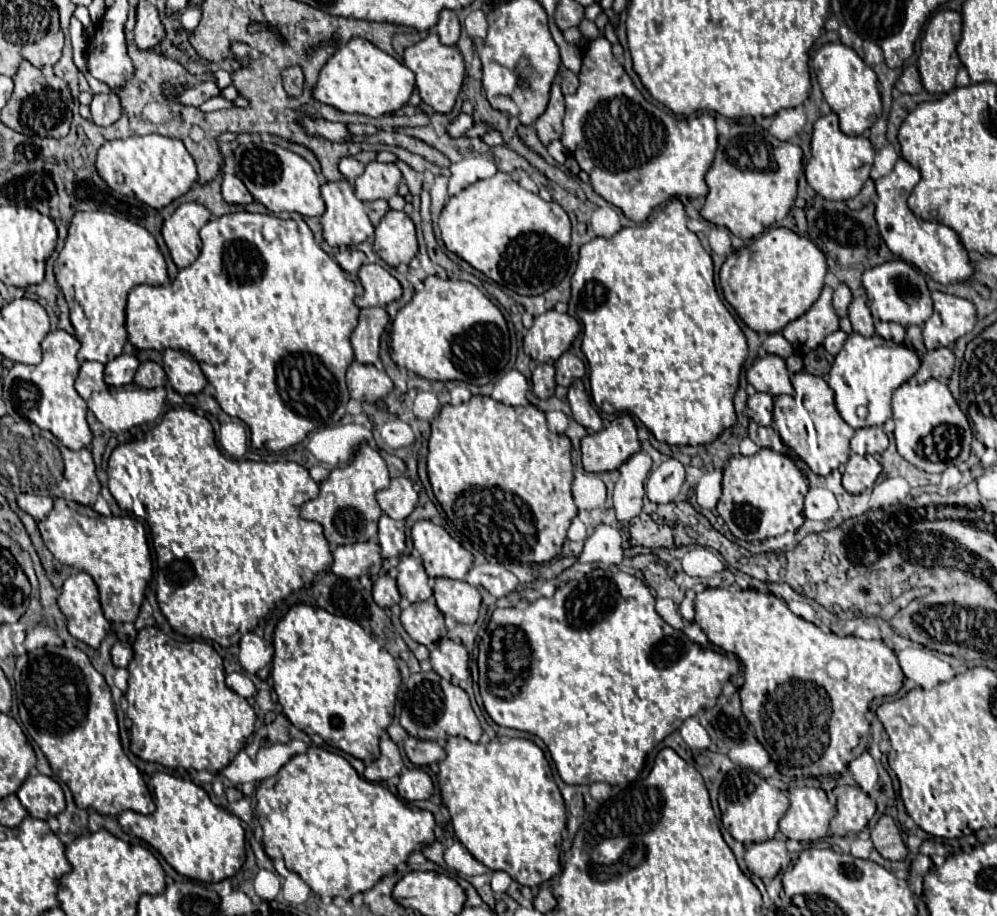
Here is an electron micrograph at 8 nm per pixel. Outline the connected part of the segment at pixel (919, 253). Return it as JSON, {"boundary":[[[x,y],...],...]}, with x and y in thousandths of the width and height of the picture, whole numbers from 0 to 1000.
{"boundary":[[[901,172],[897,186],[879,197],[879,210],[881,210],[881,221],[879,221],[879,242],[883,258],[887,260],[889,269],[893,271],[895,277],[907,282],[909,286],[917,288],[923,293],[927,299],[931,299],[935,306],[943,310],[953,310],[953,308],[969,308],[977,301],[977,288],[971,279],[971,273],[967,271],[963,255],[949,245],[943,242],[929,242],[919,238],[911,225],[909,216],[913,207],[921,201],[923,190],[905,172]]]}

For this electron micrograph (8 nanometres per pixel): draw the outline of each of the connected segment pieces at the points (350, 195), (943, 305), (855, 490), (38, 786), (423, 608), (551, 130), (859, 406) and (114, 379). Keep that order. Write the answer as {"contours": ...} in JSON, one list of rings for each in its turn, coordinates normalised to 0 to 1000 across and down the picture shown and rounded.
{"contours":[[[[337,197],[337,199],[325,199],[323,201],[323,216],[327,221],[327,229],[321,238],[325,262],[331,269],[357,269],[365,262],[369,262],[375,255],[375,247],[367,234],[365,221],[361,221],[355,212],[355,203],[349,197]]],[[[935,319],[935,328],[937,328],[937,343],[927,354],[927,376],[931,382],[943,378],[955,378],[963,367],[971,365],[977,358],[979,336],[973,328],[945,319]]],[[[855,496],[853,502],[847,509],[845,531],[853,539],[863,539],[863,537],[875,535],[883,515],[885,515],[885,509],[877,498],[873,498],[873,496],[869,496],[869,498]]],[[[42,845],[28,847],[16,869],[32,893],[48,895],[64,884],[64,865],[60,856]]],[[[417,657],[403,666],[401,679],[413,699],[431,705],[447,694],[445,672],[433,657]]],[[[562,81],[554,92],[554,105],[548,122],[536,133],[538,146],[546,159],[564,148],[564,127],[566,127],[566,105],[562,100]]],[[[853,365],[830,406],[830,421],[837,426],[839,448],[855,467],[885,465],[891,456],[895,456],[895,428],[922,402],[922,389],[907,376],[887,371],[881,365]]],[[[120,386],[118,391],[114,391],[114,395],[108,395],[106,397],[106,404],[104,404],[104,417],[108,421],[126,421],[134,415],[134,408],[138,404],[140,395],[134,386]]]]}

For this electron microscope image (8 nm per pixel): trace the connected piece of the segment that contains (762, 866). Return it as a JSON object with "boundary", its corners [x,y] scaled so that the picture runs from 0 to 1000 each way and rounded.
{"boundary":[[[768,917],[756,921],[748,930],[748,945],[756,956],[776,959],[780,952],[788,950],[792,943],[792,930],[788,928],[786,917]]]}

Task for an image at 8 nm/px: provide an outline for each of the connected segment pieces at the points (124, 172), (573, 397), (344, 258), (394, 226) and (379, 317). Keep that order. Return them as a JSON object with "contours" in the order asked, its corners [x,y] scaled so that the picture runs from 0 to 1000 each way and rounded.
{"contours":[[[[160,146],[132,148],[126,153],[106,155],[98,164],[96,175],[98,190],[116,210],[124,214],[134,214],[140,221],[160,229],[173,218],[185,214],[193,201],[199,197],[197,177],[179,151],[169,151]]],[[[578,415],[572,424],[570,424],[570,439],[576,459],[580,463],[584,463],[590,469],[602,469],[604,467],[604,456],[600,454],[600,450],[596,448],[596,443],[590,437],[590,430],[586,426],[584,415]]],[[[345,271],[337,277],[337,286],[347,297],[359,297],[359,293],[367,286],[367,279],[365,279],[365,275],[361,275],[357,271]]],[[[389,229],[387,236],[377,247],[377,277],[389,288],[411,288],[419,275],[417,249],[409,234],[399,229]]],[[[363,336],[359,345],[359,356],[355,358],[351,373],[359,395],[377,395],[381,367],[389,354],[389,343],[385,336]]]]}

